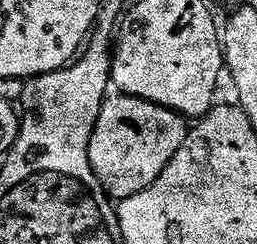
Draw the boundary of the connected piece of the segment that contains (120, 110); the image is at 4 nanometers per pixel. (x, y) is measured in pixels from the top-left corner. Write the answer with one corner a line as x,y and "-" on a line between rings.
117,94
106,99
89,139
89,161
105,193
120,202
147,190
189,136
187,120
169,108

